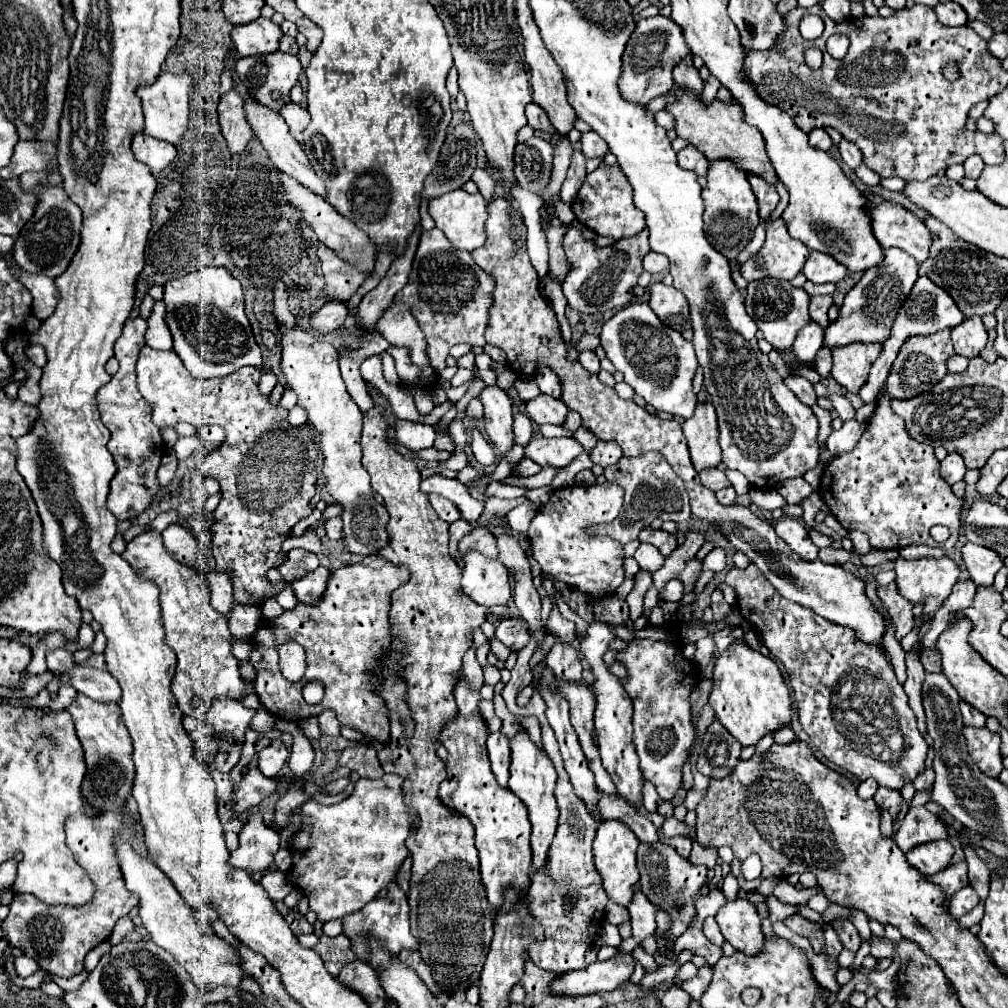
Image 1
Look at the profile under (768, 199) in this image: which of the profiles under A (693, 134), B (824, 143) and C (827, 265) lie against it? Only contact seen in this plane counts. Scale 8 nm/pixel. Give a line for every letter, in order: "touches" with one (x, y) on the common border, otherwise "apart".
A: touches (762, 178)
B: apart
C: apart

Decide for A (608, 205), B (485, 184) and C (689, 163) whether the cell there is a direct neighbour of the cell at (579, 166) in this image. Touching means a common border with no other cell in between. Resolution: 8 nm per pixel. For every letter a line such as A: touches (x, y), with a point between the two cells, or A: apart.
A: touches (579, 188)
B: apart
C: apart

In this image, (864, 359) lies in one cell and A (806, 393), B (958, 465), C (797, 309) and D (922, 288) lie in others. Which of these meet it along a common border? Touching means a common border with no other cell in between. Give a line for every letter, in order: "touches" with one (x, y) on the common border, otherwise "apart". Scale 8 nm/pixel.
A: apart
B: apart
C: apart
D: touches (870, 368)

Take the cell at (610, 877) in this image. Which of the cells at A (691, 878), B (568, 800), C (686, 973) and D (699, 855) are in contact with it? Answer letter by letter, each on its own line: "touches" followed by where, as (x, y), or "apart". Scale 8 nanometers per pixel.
A: touches (636, 862)
B: touches (595, 867)
C: apart
D: apart

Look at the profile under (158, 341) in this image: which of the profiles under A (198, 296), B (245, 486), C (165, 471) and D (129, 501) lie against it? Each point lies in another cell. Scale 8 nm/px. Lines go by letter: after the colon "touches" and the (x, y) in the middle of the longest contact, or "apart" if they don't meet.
A: touches (167, 323)
B: touches (158, 349)
C: apart
D: touches (145, 332)

